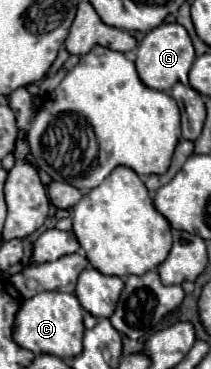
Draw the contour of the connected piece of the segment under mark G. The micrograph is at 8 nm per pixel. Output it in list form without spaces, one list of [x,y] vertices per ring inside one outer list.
[[[162,23],[144,35],[136,49],[136,69],[142,83],[156,91],[170,91],[174,83],[186,83],[188,71],[194,63],[194,47],[186,29],[178,23]]]

